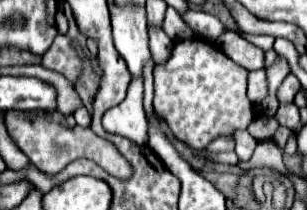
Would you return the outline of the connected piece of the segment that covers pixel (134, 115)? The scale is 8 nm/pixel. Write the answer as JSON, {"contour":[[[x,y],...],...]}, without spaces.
{"contour":[[[133,77],[127,97],[103,115],[103,127],[109,133],[131,139],[137,145],[147,143],[147,119],[143,111],[143,79]]]}

